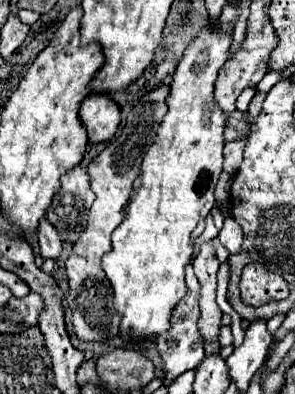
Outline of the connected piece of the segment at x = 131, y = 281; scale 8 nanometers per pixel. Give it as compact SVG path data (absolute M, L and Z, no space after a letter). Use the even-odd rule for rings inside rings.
M209 20L207 26L199 28L195 40L185 48L183 58L173 74L167 94L167 114L159 124L157 138L149 146L141 174L135 178L135 192L127 204L125 220L113 232L113 248L103 256L103 270L113 286L115 308L121 314L121 332L133 338L147 338L167 332L169 318L175 304L187 294L185 286L185 266L193 256L193 242L201 236L205 228L205 218L215 204L215 186L223 170L223 130L227 126L227 116L215 104L213 86L219 68L227 60L231 46L233 24L219 24Z

